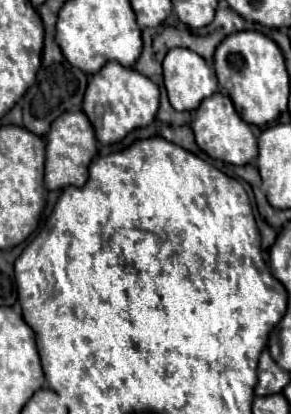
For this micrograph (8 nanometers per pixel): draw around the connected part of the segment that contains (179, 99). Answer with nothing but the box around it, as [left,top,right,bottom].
[164,49,216,111]

